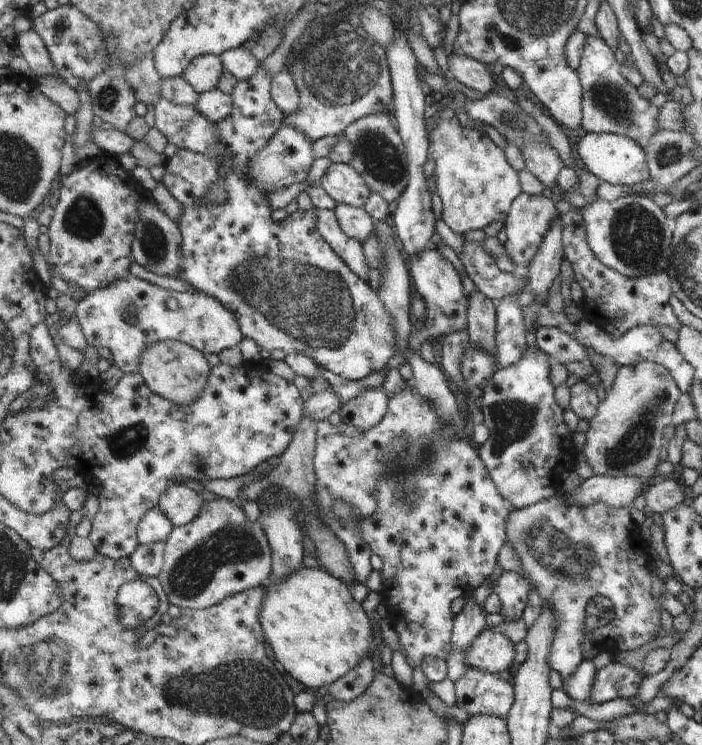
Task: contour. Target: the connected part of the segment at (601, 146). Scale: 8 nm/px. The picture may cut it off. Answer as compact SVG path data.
M585 133L577 142L577 154L585 170L607 184L632 186L650 178L642 148L626 136L613 133Z

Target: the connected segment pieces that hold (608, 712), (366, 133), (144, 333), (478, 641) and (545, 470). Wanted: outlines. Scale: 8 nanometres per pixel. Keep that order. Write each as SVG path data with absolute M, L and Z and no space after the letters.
M613 698L601 704L572 701L571 705L565 709L572 710L576 716L587 717L595 721L612 721L614 718L626 716L635 711L631 702L624 698Z
M391 111L362 118L345 129L355 152L350 165L360 170L372 192L379 192L387 202L399 200L410 181L408 152L403 137L394 125Z
M130 273L116 285L96 290L76 304L74 314L82 326L85 338L93 347L105 346L113 354L113 360L123 373L139 373L143 349L151 343L164 340L183 341L196 347L203 354L219 354L239 345L244 332L240 322L218 298L201 291L178 292L161 288Z
M493 629L481 631L466 648L463 658L467 668L497 674L508 670L513 660L514 645L502 633Z
M526 346L525 354L513 364L505 368L497 368L490 385L485 388L481 396L484 426L488 430L488 438L478 446L477 454L483 460L492 482L499 493L510 503L514 509L531 506L547 497L552 497L560 491L560 474L563 471L573 470L576 451L569 432L561 422L561 410L553 399L553 387L548 379L548 364L544 353L532 351Z

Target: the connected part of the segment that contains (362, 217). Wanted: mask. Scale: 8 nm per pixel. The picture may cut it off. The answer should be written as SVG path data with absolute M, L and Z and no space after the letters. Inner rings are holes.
M338 203L335 213L345 234L361 244L364 244L376 228L374 218L361 207Z

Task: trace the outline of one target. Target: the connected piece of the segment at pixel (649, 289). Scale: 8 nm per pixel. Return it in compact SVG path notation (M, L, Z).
M570 209L559 214L562 256L571 265L574 281L582 292L581 312L585 319L601 329L607 337L618 339L630 328L639 325L667 327L678 330L680 322L672 313L668 300L672 295L669 290L671 271L659 271L647 276L627 278L606 266L603 266L587 246L584 224L579 211Z

